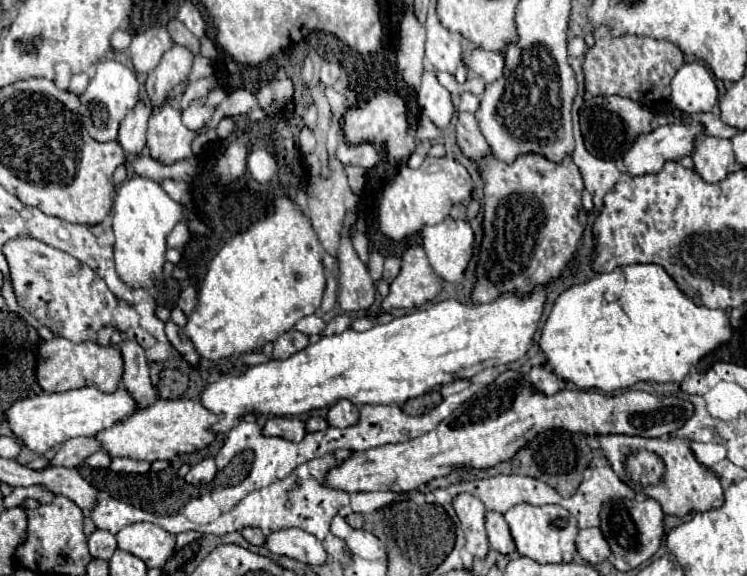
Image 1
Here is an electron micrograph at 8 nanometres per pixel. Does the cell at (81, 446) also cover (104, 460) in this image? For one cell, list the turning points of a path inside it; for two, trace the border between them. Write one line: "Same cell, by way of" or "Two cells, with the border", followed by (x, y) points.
Two cells, with the border (84, 461), (84, 459), (92, 455), (92, 453), (96, 453), (96, 451), (101, 450)

